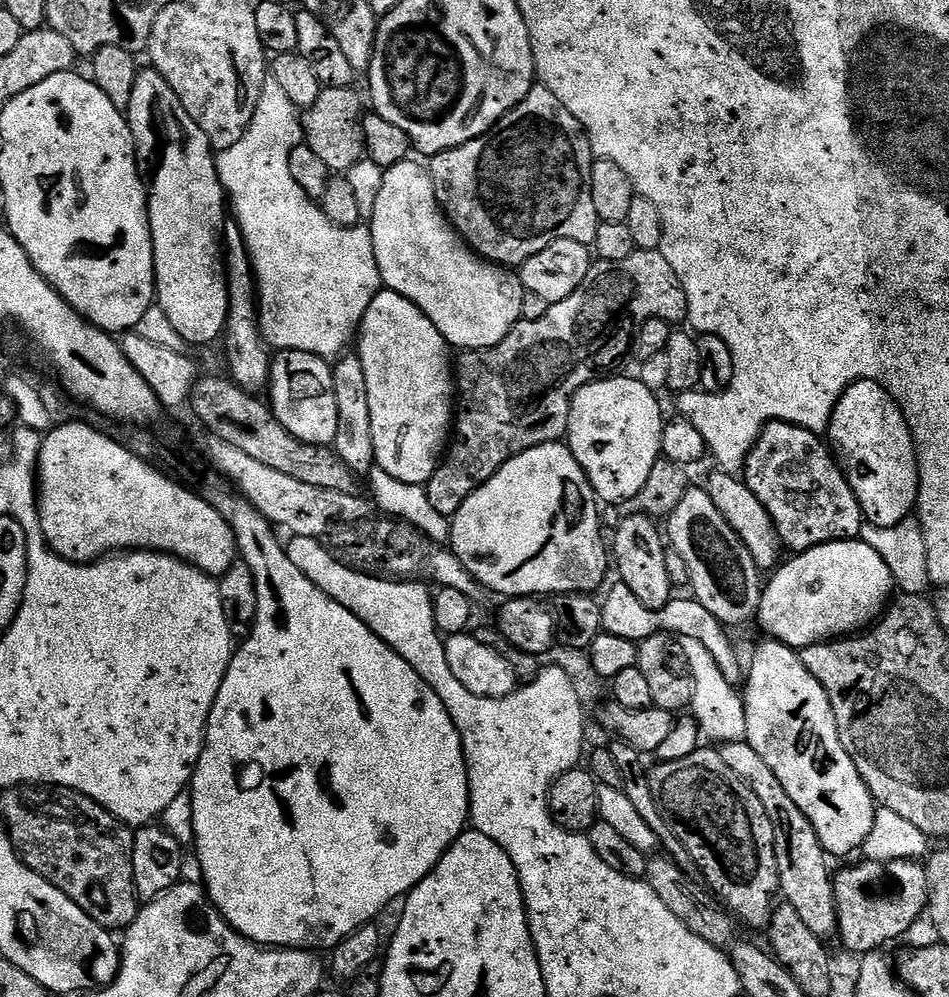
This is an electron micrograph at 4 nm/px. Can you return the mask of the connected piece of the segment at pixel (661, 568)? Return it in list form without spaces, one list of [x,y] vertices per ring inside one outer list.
[[[635,514],[628,516],[616,528],[616,537],[611,537],[610,552],[614,557],[614,572],[618,580],[633,591],[635,597],[651,611],[662,610],[674,597],[670,574],[666,574],[666,540],[656,529],[657,521],[651,516]]]

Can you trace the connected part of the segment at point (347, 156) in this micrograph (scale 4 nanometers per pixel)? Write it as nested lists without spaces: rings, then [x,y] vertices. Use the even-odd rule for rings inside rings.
[[[351,88],[321,89],[319,98],[314,106],[305,109],[301,117],[304,128],[304,142],[310,146],[314,154],[324,162],[331,173],[347,173],[365,153],[362,110],[363,97]]]

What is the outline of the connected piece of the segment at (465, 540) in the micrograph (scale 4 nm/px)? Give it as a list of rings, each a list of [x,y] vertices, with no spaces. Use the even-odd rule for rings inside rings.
[[[557,442],[555,444],[534,446],[514,458],[510,458],[510,462],[506,462],[506,466],[502,466],[496,471],[494,478],[490,478],[482,486],[478,486],[478,490],[474,490],[474,494],[470,494],[470,498],[466,498],[466,502],[462,502],[462,506],[450,520],[450,547],[453,554],[462,562],[462,566],[466,566],[468,573],[485,590],[489,593],[501,592],[501,597],[504,598],[513,596],[548,598],[553,594],[567,594],[569,592],[592,594],[597,591],[595,588],[603,582],[604,575],[610,572],[610,552],[606,547],[606,536],[604,540],[603,534],[600,533],[599,507],[601,508],[601,505],[596,499],[596,491],[590,486],[582,466],[578,466],[578,462],[574,458],[572,451],[568,449],[567,443]]]

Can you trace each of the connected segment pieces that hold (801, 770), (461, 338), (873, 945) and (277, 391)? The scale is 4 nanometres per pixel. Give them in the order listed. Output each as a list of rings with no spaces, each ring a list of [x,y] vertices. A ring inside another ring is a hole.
[[[768,638],[765,641],[765,644],[757,646],[752,665],[747,665],[746,683],[742,688],[747,742],[754,746],[754,750],[758,750],[758,754],[762,754],[766,766],[778,774],[778,782],[782,782],[786,794],[794,798],[794,806],[806,814],[814,834],[818,834],[818,842],[822,842],[829,857],[859,853],[866,842],[866,834],[870,834],[870,826],[874,826],[878,805],[838,738],[834,710],[830,710],[830,698],[826,698],[822,682],[818,682],[818,678],[806,670],[797,649],[786,646],[781,640]]]
[[[406,159],[385,171],[382,190],[370,221],[374,254],[383,287],[387,291],[402,294],[419,306],[428,315],[430,322],[438,326],[453,349],[471,350],[494,346],[502,342],[502,338],[506,338],[506,334],[510,334],[513,326],[522,319],[524,284],[515,271],[485,260],[468,247],[468,243],[460,237],[440,208],[427,167],[423,163],[415,164],[414,160]]]
[[[864,860],[853,868],[844,868],[835,873],[832,890],[836,903],[836,930],[838,940],[841,940],[852,952],[867,954],[883,949],[883,944],[904,936],[912,928],[912,923],[919,916],[925,915],[928,906],[928,870],[923,863],[914,860],[899,860],[898,862],[874,862]]]
[[[309,352],[275,353],[272,362],[272,378],[266,389],[272,395],[272,412],[294,438],[311,444],[331,445],[338,434],[338,406],[334,399],[332,364]]]

